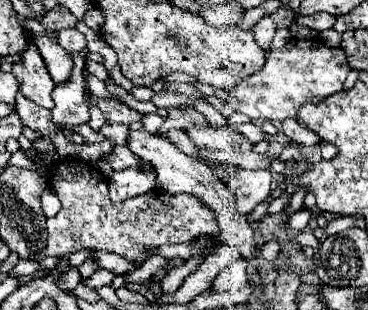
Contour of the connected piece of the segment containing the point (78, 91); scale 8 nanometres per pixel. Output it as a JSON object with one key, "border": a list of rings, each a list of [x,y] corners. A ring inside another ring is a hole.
{"border":[[[72,54],[72,74],[66,82],[56,84],[52,98],[54,98],[54,108],[52,108],[52,120],[62,126],[78,126],[90,120],[90,112],[88,106],[84,104],[84,78],[82,78],[82,70],[84,70],[84,54]]]}

